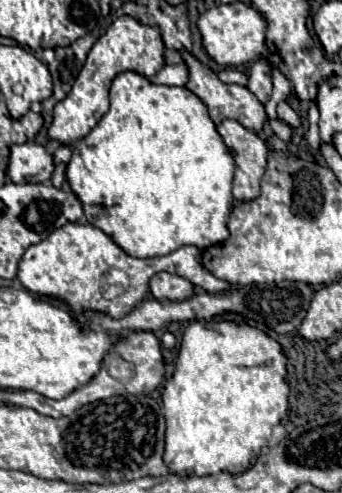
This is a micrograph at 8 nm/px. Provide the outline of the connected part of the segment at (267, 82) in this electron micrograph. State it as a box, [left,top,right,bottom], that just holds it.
[247,58,273,104]

